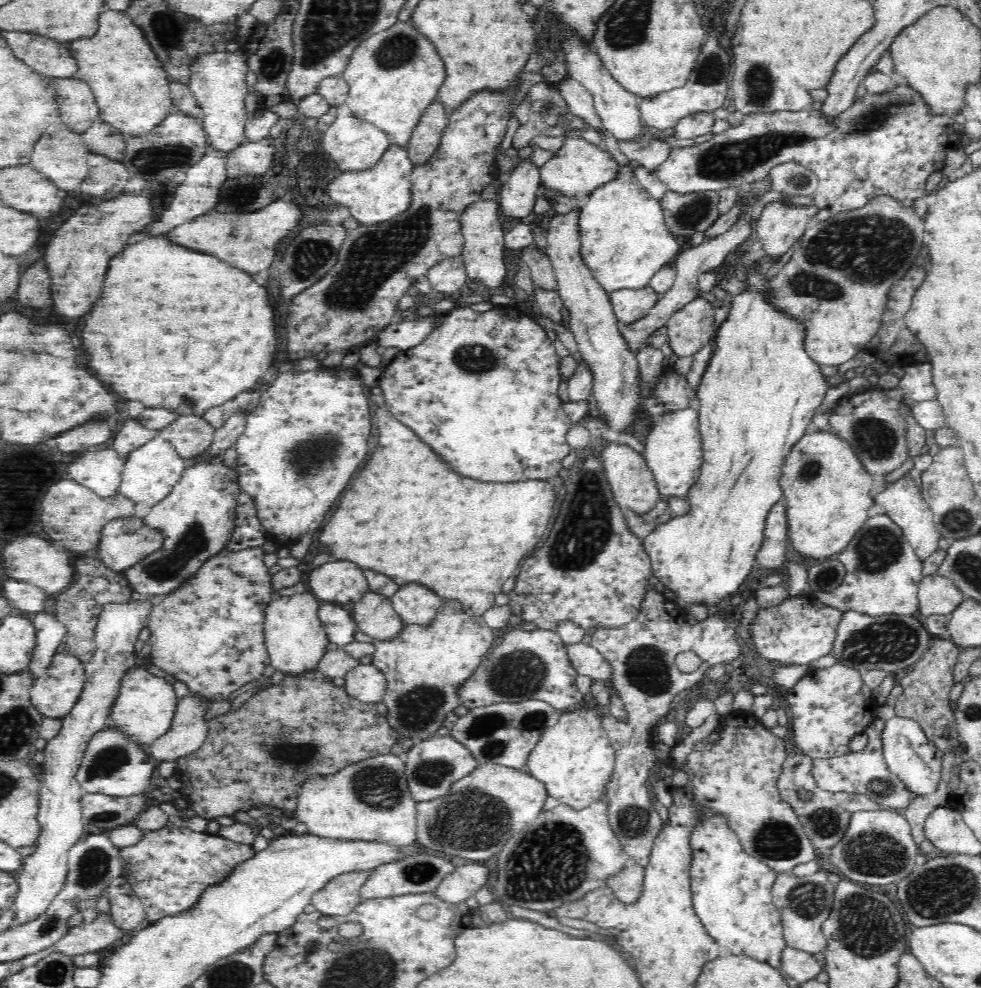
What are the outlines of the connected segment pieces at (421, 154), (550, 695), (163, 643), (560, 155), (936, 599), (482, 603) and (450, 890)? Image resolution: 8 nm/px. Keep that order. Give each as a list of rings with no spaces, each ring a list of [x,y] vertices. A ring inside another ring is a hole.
[[[437,98],[430,102],[430,106],[424,108],[406,144],[413,165],[424,163],[430,158],[448,121],[448,110]]]
[[[508,629],[500,644],[486,653],[474,672],[455,687],[459,704],[470,708],[499,702],[536,699],[550,703],[559,711],[588,700],[576,688],[575,671],[567,655],[566,644],[550,630]]]
[[[252,547],[239,551],[222,549],[213,555],[210,555],[189,577],[185,578],[176,590],[170,591],[170,594],[164,594],[157,598],[151,606],[147,616],[146,628],[150,630],[149,640],[146,651],[150,655],[150,662],[166,673],[173,675],[176,679],[184,681],[190,691],[206,695],[210,701],[226,699],[234,691],[238,691],[242,686],[252,680],[262,677],[265,668],[270,665],[269,654],[265,647],[265,638],[262,632],[263,606],[275,595],[270,587],[271,570],[266,567],[263,557],[264,550],[261,547]]]
[[[580,130],[564,132],[564,144],[554,152],[550,160],[546,160],[540,166],[540,186],[554,188],[569,197],[584,199],[590,190],[614,176],[618,163],[610,151],[606,151],[605,147],[600,148],[599,141],[593,143],[586,140],[580,132]]]
[[[928,574],[921,576],[918,583],[918,612],[922,618],[931,614],[949,615],[958,603],[964,600],[964,596],[954,583],[943,576]]]
[[[378,407],[374,410],[374,418],[376,418],[376,430],[378,430],[378,444],[372,450],[370,458],[366,460],[366,464],[362,466],[362,470],[352,478],[348,490],[342,494],[338,508],[332,512],[330,520],[326,522],[326,526],[322,528],[322,532],[318,539],[322,544],[323,550],[327,550],[336,559],[346,559],[355,562],[362,570],[365,568],[376,570],[386,574],[392,578],[395,584],[402,586],[403,583],[418,582],[426,584],[438,597],[456,598],[462,603],[463,610],[469,615],[480,616],[486,609],[495,604],[495,595],[502,592],[502,588],[506,578],[510,578],[520,562],[520,558],[526,556],[526,552],[530,552],[540,538],[544,536],[550,516],[552,516],[552,508],[556,502],[556,488],[551,480],[546,479],[527,479],[522,482],[480,482],[476,478],[466,478],[458,472],[452,472],[452,468],[448,466],[446,460],[442,460],[426,442],[422,442],[410,428],[402,426],[402,422],[398,422],[393,414],[385,407]]]
[[[470,860],[452,861],[453,867],[442,877],[435,892],[444,901],[457,903],[474,896],[486,886],[488,866]]]

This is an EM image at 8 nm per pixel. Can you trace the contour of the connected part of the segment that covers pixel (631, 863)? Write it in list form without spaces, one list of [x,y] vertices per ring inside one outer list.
[[[628,857],[612,876],[606,878],[605,884],[622,902],[631,903],[639,895],[642,877],[643,865],[639,860]]]

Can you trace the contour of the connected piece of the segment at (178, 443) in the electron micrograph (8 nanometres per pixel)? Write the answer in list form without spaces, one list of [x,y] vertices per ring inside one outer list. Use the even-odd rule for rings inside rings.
[[[178,415],[158,431],[170,441],[181,458],[192,460],[194,455],[210,450],[216,428],[198,415]]]

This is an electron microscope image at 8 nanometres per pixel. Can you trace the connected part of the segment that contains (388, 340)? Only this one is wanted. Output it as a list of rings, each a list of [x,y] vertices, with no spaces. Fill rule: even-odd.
[[[436,314],[417,321],[405,320],[399,324],[390,323],[375,335],[374,344],[382,348],[406,350],[418,344],[433,329],[434,322],[437,322]]]

